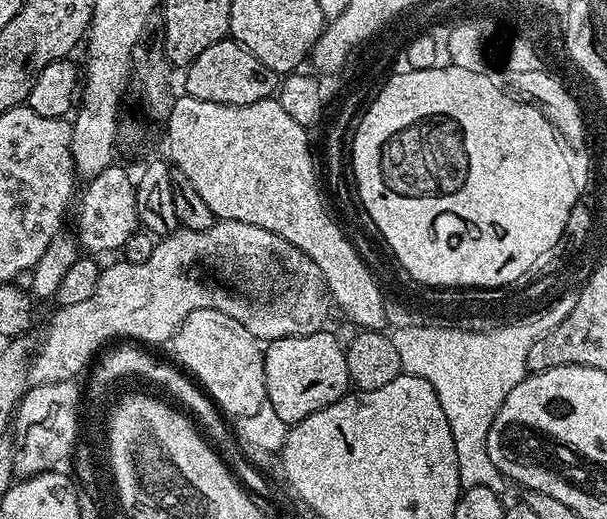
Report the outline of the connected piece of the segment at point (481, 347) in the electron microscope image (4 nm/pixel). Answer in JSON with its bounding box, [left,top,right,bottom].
[390,320,552,495]

